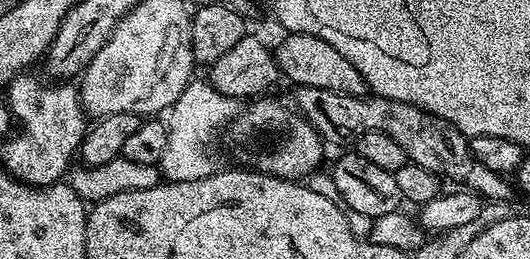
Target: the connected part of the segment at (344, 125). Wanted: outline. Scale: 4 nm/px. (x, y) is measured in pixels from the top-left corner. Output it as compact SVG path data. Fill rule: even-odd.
M300 86L294 93L294 105L298 113L307 119L324 143L354 143L365 132L385 132L385 136L389 136L389 140L394 140L401 147L401 152L405 152L408 162L417 163L421 168L439 175L440 179L452 178L453 181L460 182L460 187L474 191L488 202L506 202L512 197L511 186L507 183L510 181L504 175L485 168L485 164L481 164L481 160L473 156L467 135L453 128L453 124L449 124L444 118L392 98L358 98L308 86Z

